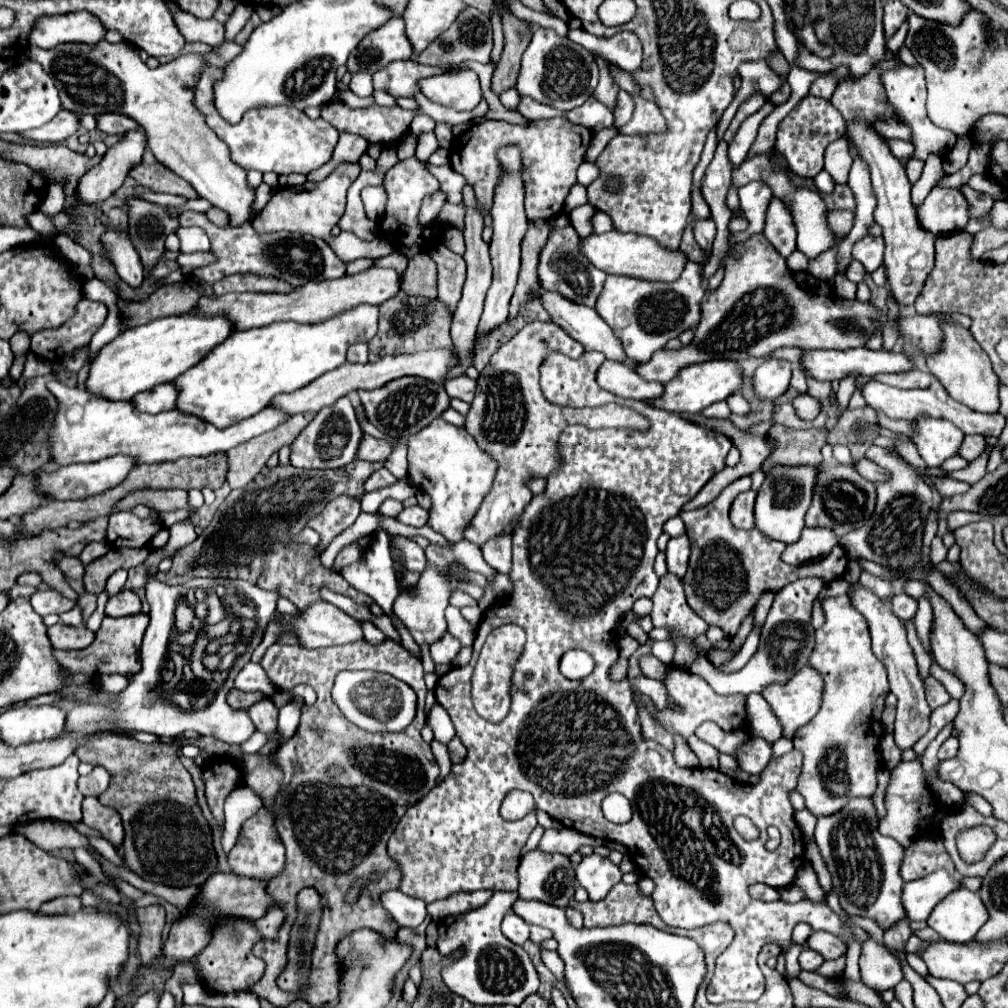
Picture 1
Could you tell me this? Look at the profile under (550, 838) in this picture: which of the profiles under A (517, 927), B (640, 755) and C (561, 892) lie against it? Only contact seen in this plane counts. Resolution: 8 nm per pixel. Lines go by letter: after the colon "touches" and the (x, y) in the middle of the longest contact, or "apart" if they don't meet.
A: apart
B: touches (583, 833)
C: touches (552, 853)

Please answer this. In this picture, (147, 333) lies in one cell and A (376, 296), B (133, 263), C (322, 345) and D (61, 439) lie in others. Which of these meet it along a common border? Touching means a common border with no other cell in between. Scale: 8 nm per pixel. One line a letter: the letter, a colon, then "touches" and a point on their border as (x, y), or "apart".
A: touches (214, 315)
B: apart
C: touches (203, 357)
D: touches (88, 375)

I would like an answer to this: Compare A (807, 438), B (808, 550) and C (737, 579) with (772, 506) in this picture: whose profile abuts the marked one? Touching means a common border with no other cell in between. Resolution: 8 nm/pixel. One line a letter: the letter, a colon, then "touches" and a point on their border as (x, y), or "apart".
A: touches (792, 465)
B: touches (798, 539)
C: touches (769, 536)

